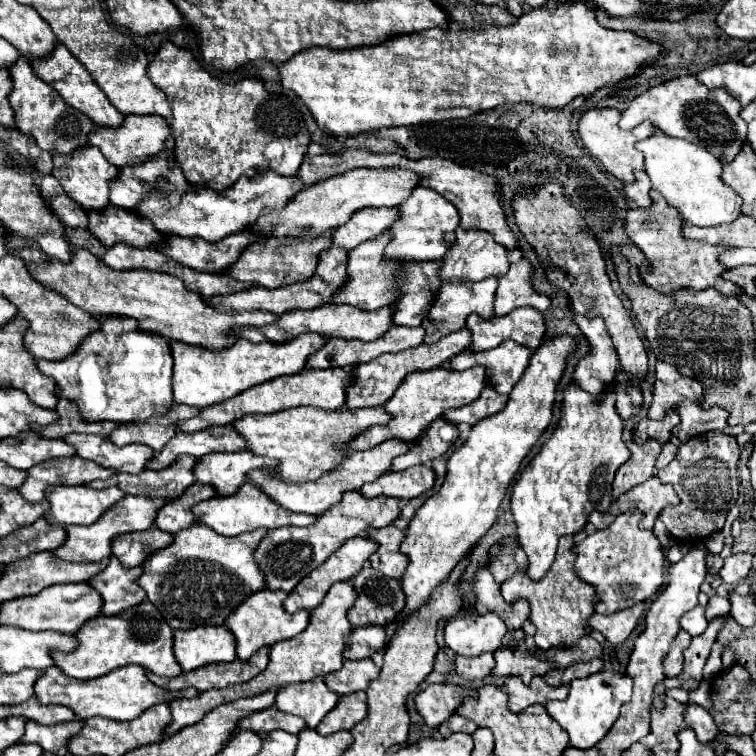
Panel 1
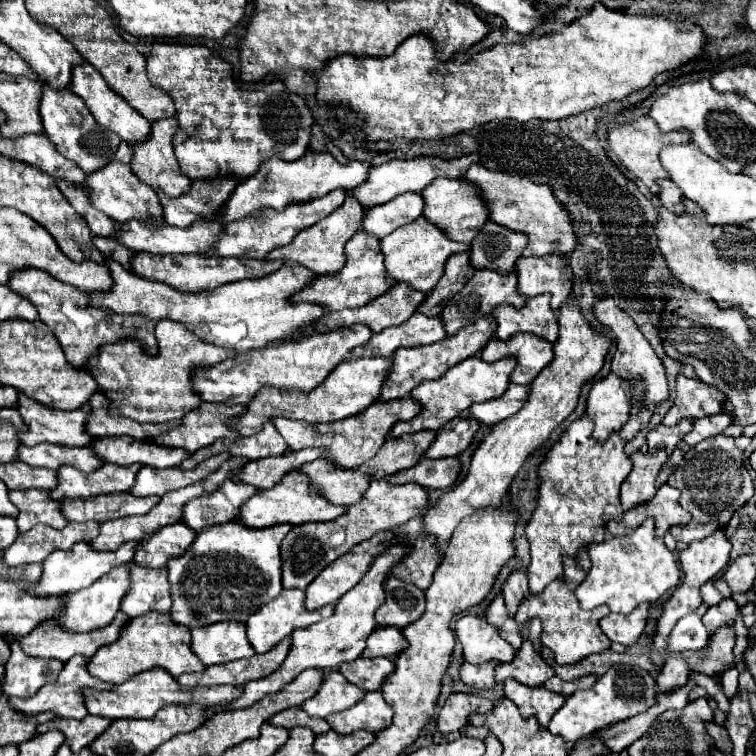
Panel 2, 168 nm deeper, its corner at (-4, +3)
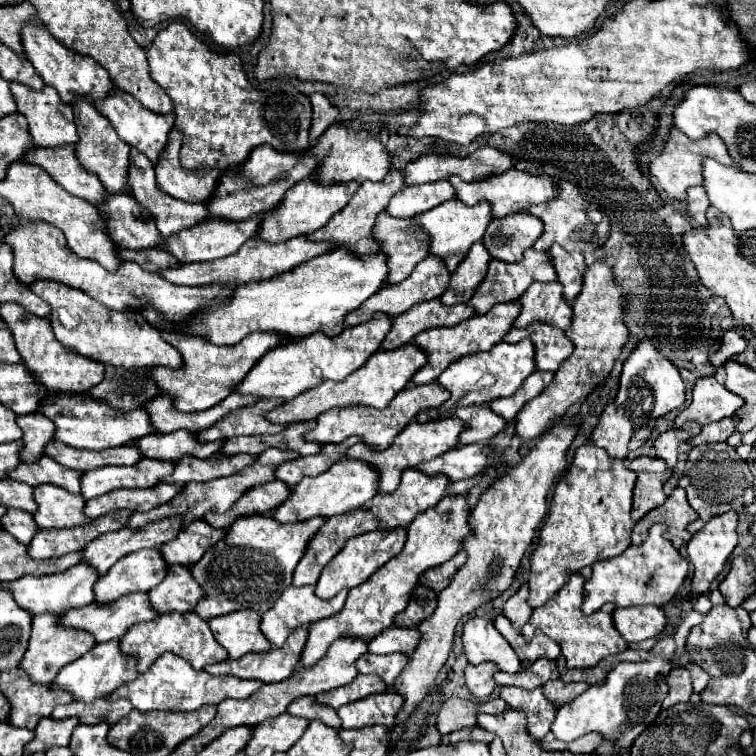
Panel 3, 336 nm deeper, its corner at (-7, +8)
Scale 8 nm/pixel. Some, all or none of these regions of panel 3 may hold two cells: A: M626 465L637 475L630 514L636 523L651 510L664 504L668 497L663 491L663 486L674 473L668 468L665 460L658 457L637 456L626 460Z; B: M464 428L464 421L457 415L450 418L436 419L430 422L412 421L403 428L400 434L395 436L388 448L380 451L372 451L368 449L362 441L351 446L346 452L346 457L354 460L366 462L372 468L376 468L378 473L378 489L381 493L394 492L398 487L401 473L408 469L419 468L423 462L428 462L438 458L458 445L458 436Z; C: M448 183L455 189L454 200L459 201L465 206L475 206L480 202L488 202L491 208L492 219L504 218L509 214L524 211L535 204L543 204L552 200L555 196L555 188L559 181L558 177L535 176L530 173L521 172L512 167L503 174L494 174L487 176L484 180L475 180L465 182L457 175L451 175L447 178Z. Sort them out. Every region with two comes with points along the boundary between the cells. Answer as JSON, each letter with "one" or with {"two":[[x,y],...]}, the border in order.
{"A":"one","B":"one","C":"one"}

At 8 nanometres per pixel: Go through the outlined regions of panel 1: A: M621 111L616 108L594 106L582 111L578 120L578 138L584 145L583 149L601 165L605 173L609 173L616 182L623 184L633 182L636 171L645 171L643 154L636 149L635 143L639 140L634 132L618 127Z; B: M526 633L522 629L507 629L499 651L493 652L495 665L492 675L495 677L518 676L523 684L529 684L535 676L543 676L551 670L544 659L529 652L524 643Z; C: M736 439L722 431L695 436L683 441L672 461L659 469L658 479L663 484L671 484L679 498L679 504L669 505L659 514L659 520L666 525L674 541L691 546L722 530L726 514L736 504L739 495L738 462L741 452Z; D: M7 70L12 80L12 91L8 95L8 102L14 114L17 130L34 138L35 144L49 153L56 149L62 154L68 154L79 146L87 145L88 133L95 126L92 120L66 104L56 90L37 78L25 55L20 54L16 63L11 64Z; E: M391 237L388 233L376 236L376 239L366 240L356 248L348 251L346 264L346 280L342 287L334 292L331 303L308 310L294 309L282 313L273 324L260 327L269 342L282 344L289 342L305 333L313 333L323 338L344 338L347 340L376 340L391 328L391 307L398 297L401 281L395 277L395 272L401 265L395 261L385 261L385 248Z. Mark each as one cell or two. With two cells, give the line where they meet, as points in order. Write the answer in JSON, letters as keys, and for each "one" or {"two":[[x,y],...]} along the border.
{"A":"one","B":"one","C":"one","D":"one","E":{"two":[[331,303],[348,303],[362,309],[375,309],[390,305]]}}

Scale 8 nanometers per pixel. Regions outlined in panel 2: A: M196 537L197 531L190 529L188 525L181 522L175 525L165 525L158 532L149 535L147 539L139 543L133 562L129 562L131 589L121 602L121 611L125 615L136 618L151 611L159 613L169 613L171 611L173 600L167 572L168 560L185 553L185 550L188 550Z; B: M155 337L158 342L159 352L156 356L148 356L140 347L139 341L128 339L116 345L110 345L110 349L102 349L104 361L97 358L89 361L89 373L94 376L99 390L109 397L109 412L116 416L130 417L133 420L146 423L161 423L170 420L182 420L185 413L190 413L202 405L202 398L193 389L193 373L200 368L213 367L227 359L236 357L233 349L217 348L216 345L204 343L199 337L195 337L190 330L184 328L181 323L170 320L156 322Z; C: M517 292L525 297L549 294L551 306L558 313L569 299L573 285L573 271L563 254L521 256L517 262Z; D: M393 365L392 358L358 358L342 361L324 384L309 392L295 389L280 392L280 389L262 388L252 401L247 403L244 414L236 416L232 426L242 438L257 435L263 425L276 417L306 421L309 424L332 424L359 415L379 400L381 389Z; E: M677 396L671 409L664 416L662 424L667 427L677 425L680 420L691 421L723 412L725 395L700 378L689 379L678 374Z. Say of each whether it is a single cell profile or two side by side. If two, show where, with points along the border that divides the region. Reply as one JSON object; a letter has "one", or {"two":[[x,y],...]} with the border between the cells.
{"A":{"two":[[133,562],[152,568],[166,568]]},"B":"one","C":"one","D":"one","E":"one"}

